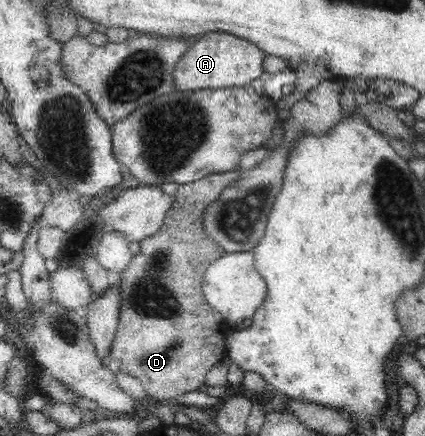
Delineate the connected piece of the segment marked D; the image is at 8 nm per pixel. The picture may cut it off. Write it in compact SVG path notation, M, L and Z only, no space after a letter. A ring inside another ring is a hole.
M237 169L180 185L162 228L154 236L140 241L139 253L135 254L128 266L121 271L122 304L120 304L119 326L111 342L108 356L109 359L120 362L122 372L128 372L140 379L147 392L149 403L170 402L171 399L198 390L204 384L206 373L223 359L226 350L225 336L230 327L225 325L222 330L212 330L212 326L224 323L224 320L205 299L202 278L210 264L222 258L225 252L202 230L201 216L203 208L240 175L240 170Z

